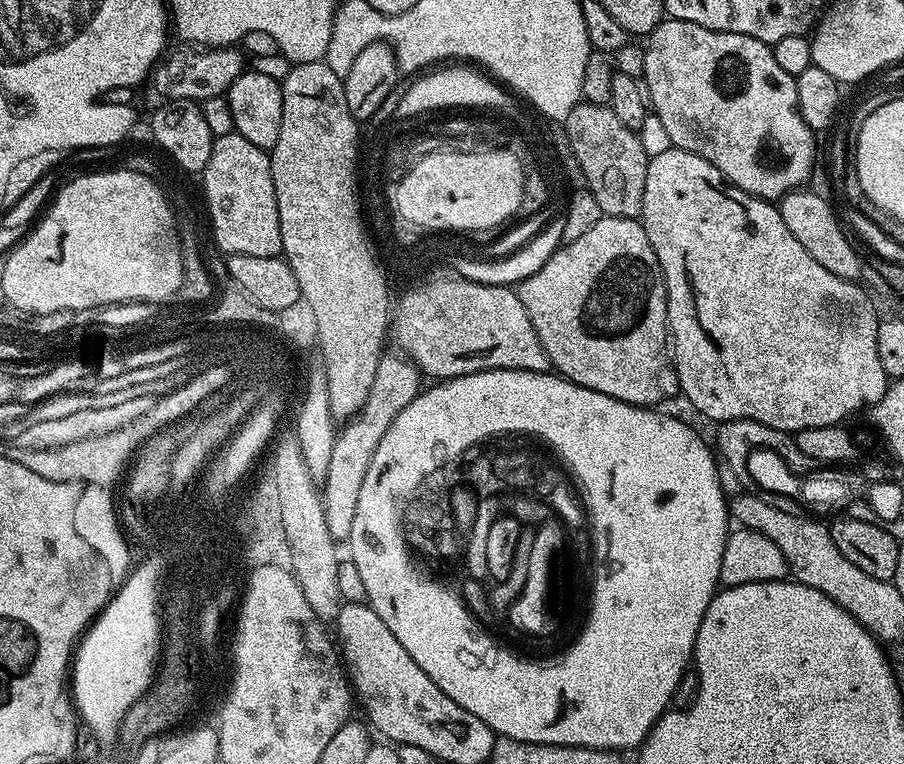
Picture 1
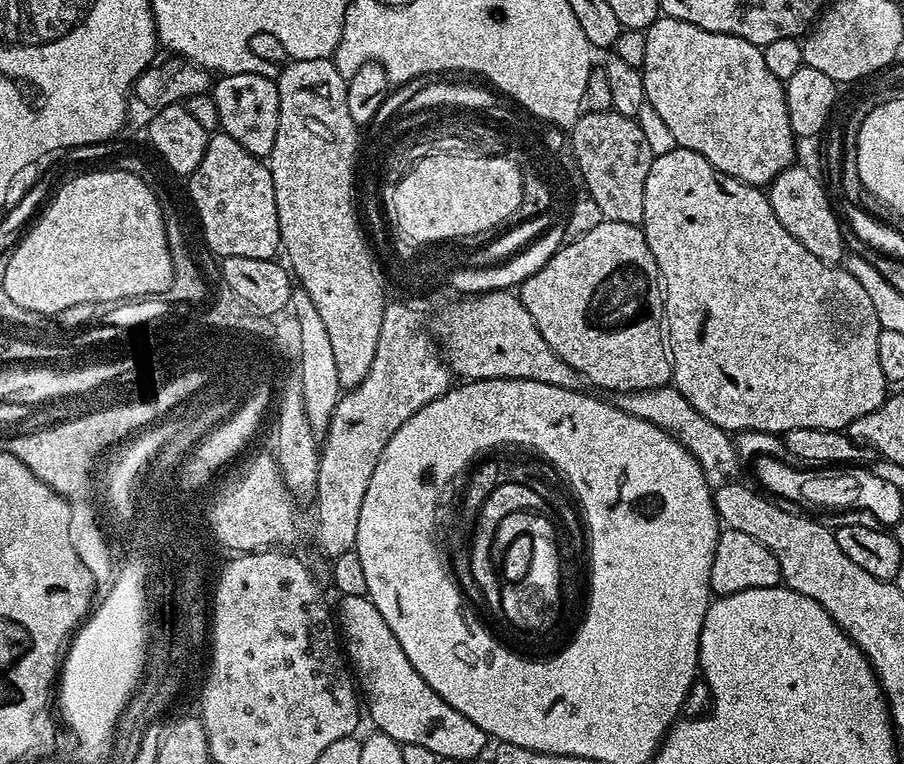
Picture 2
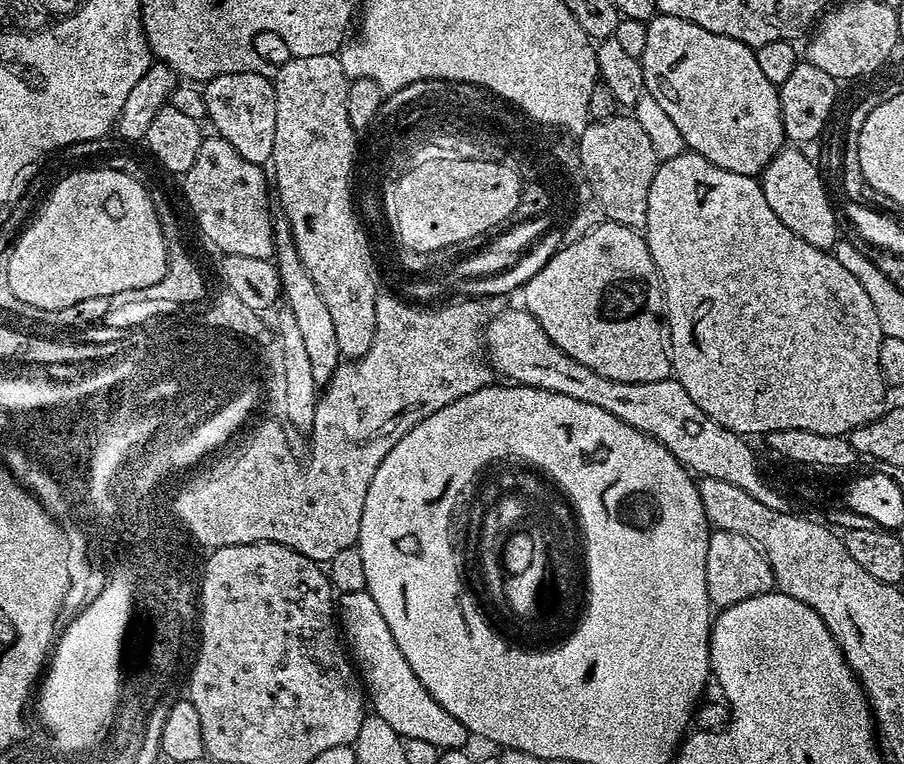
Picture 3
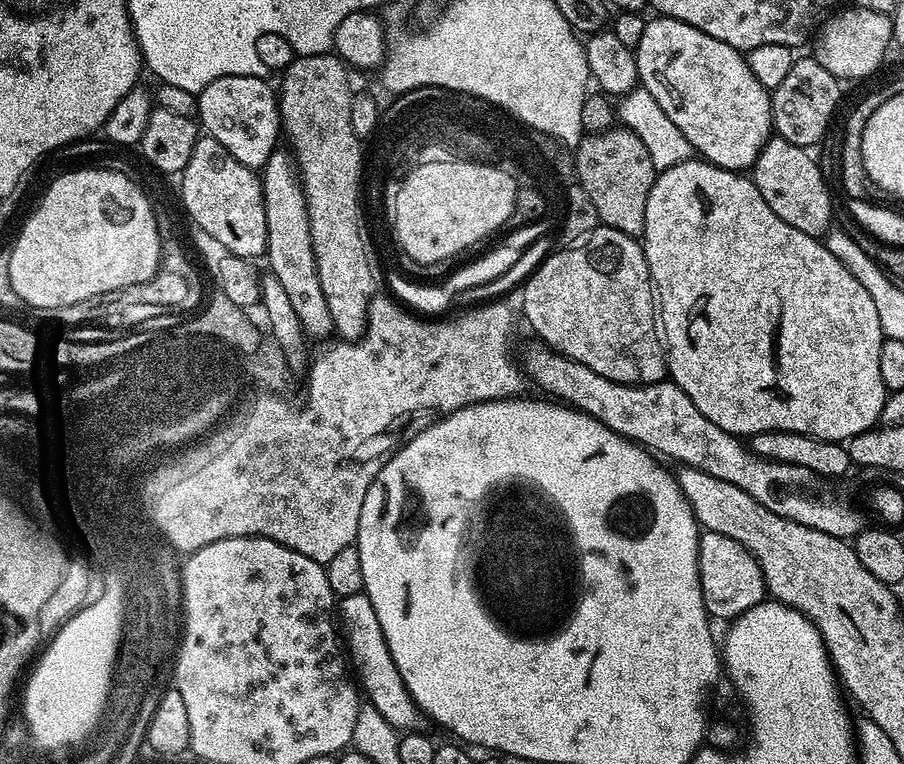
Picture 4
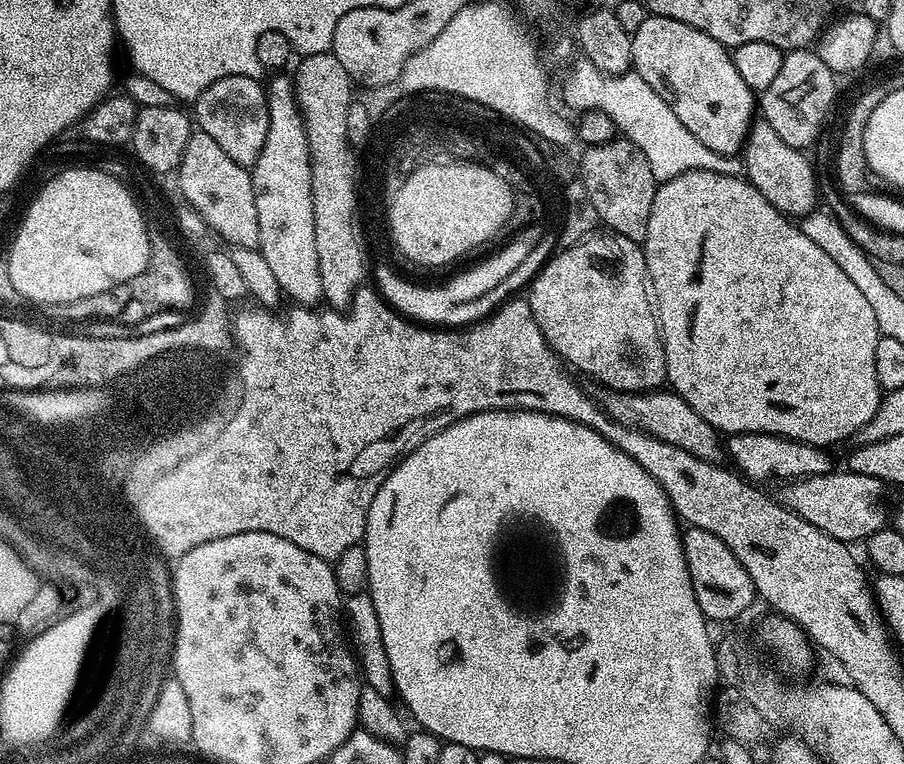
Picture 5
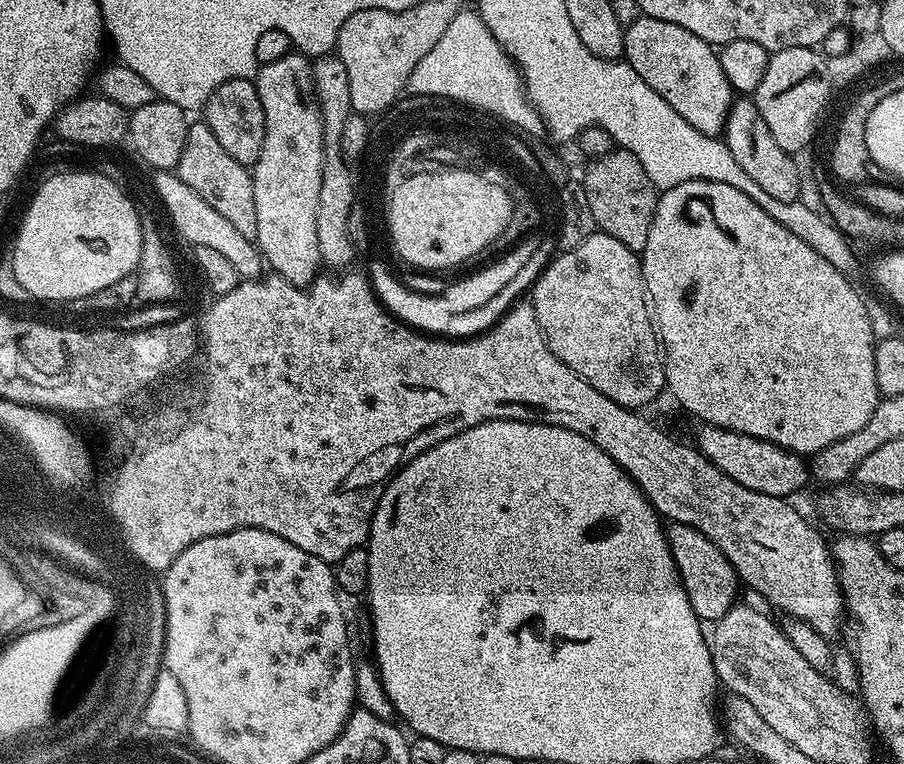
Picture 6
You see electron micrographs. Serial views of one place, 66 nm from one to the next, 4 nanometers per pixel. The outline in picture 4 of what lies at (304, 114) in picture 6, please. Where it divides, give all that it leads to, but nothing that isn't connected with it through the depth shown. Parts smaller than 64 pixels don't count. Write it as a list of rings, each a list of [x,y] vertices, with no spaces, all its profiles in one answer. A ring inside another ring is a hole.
[[[275,150],[270,154],[262,169],[260,185],[266,206],[267,271],[282,282],[305,337],[328,335],[331,337],[334,329],[330,318],[330,306],[326,306],[326,294],[322,294],[322,282],[318,282],[304,191],[300,188],[296,162],[287,151]]]

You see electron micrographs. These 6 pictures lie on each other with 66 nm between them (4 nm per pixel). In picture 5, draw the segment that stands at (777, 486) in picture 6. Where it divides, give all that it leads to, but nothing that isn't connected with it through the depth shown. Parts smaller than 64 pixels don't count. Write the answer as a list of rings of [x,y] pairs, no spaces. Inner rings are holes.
[[[734,432],[726,440],[726,456],[732,459],[731,467],[745,480],[760,486],[767,480],[791,482],[833,471],[834,464],[828,454],[825,449],[815,448],[812,444],[765,432]]]

